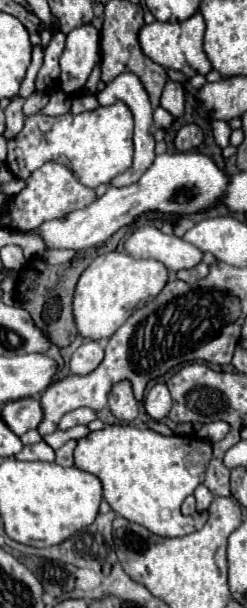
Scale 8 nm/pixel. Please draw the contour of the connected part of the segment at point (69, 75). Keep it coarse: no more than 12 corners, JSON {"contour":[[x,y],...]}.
{"contour":[[82,24],[66,36],[58,90],[82,94],[100,60],[100,30]]}

